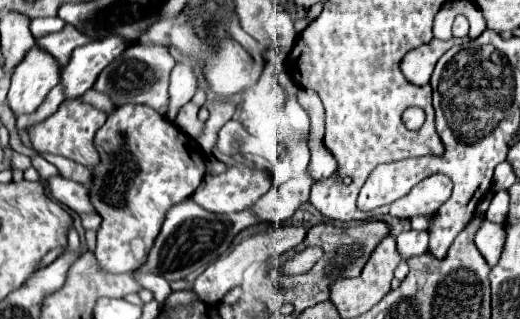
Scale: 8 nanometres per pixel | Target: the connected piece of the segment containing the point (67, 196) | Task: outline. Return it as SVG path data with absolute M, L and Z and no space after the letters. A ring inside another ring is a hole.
M54 174L54 176L46 178L44 182L46 182L46 188L50 190L50 196L56 202L68 206L74 212L94 212L94 208L90 206L90 200L88 200L86 186L82 186L74 180L66 180L60 174Z

